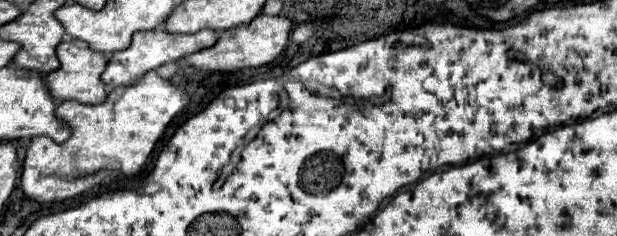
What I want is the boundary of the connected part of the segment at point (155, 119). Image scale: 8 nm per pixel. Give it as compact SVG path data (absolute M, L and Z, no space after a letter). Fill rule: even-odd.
M152 70L146 72L138 84L112 90L102 104L82 104L74 100L62 102L56 108L56 114L72 128L72 136L62 144L56 144L46 136L32 138L22 172L24 196L36 202L64 202L88 192L88 184L78 184L78 178L104 172L110 178L120 174L128 178L136 176L144 168L166 126L190 104L190 100L192 98L184 86L174 84Z

